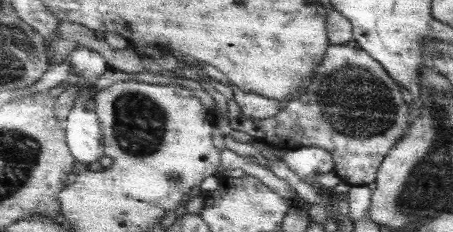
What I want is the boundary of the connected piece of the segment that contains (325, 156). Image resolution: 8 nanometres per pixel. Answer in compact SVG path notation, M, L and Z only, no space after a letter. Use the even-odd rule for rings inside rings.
M301 148L287 152L285 162L301 180L325 176L335 170L335 154L325 152L323 148Z

